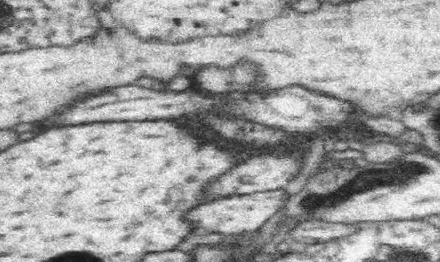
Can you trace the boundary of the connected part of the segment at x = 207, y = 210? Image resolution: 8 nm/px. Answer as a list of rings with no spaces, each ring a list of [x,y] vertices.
[[[278,189],[266,192],[255,192],[252,194],[232,195],[224,197],[206,205],[200,205],[194,209],[194,225],[198,225],[197,233],[215,232],[222,235],[240,235],[246,232],[257,231],[262,227],[270,217],[280,213],[292,199],[285,189]]]

